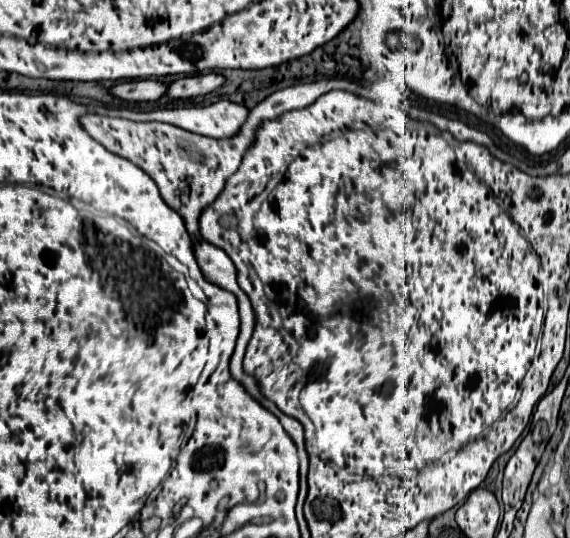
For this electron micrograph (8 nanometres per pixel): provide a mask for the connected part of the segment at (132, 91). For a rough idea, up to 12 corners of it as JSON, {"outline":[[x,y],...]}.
{"outline":[[132,80],[112,88],[122,100],[160,100],[166,82]]}

